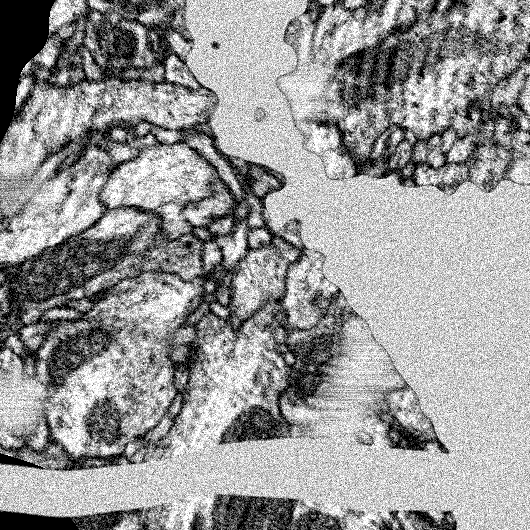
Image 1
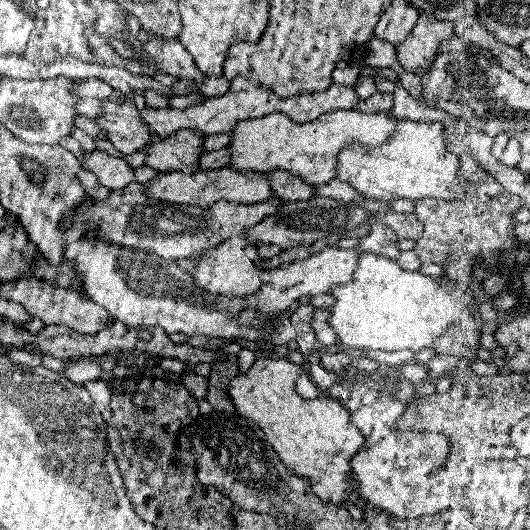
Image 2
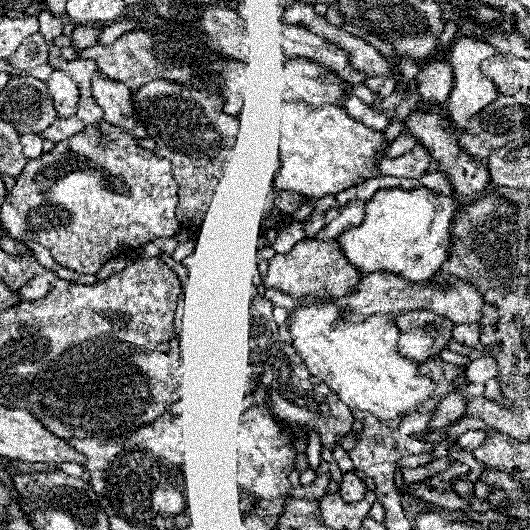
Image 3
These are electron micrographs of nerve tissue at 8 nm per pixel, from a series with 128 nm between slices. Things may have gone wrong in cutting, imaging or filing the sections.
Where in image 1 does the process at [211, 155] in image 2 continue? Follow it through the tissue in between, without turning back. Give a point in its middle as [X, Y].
[258, 239]

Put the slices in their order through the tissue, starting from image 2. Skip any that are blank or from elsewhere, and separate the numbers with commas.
2, 1, 3

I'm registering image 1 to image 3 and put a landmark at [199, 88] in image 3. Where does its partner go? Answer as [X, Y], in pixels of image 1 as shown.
[71, 226]

